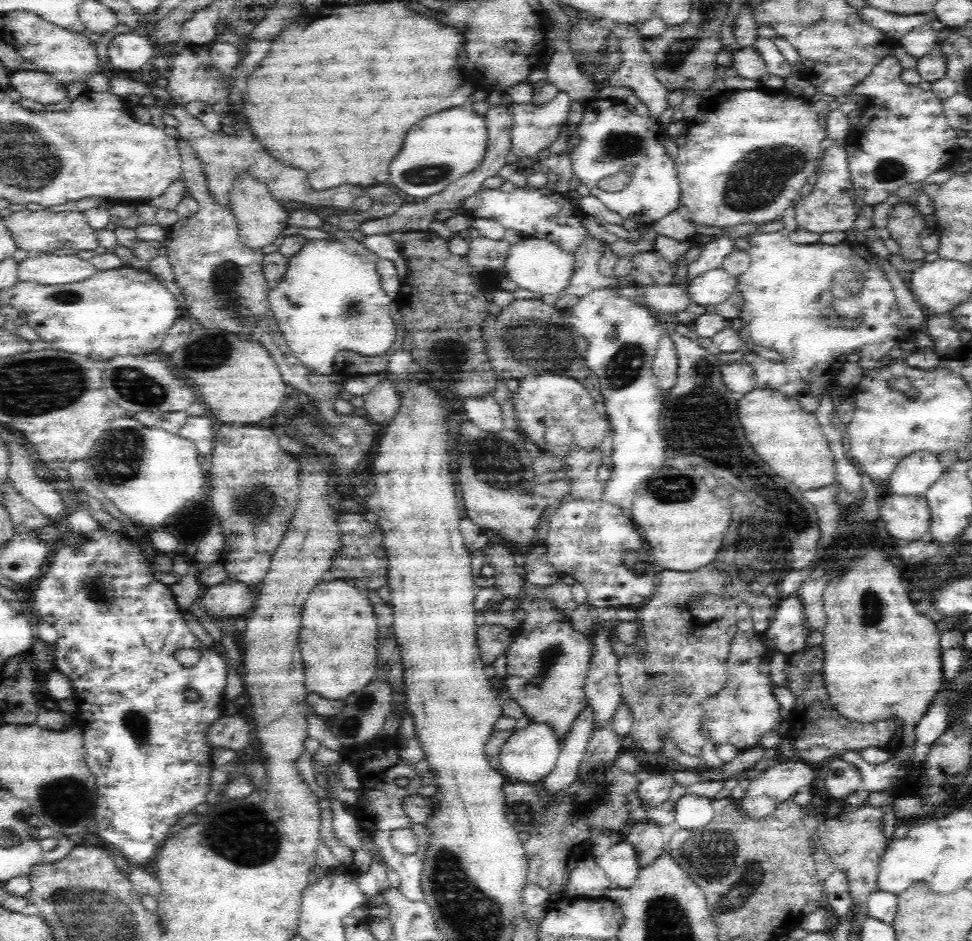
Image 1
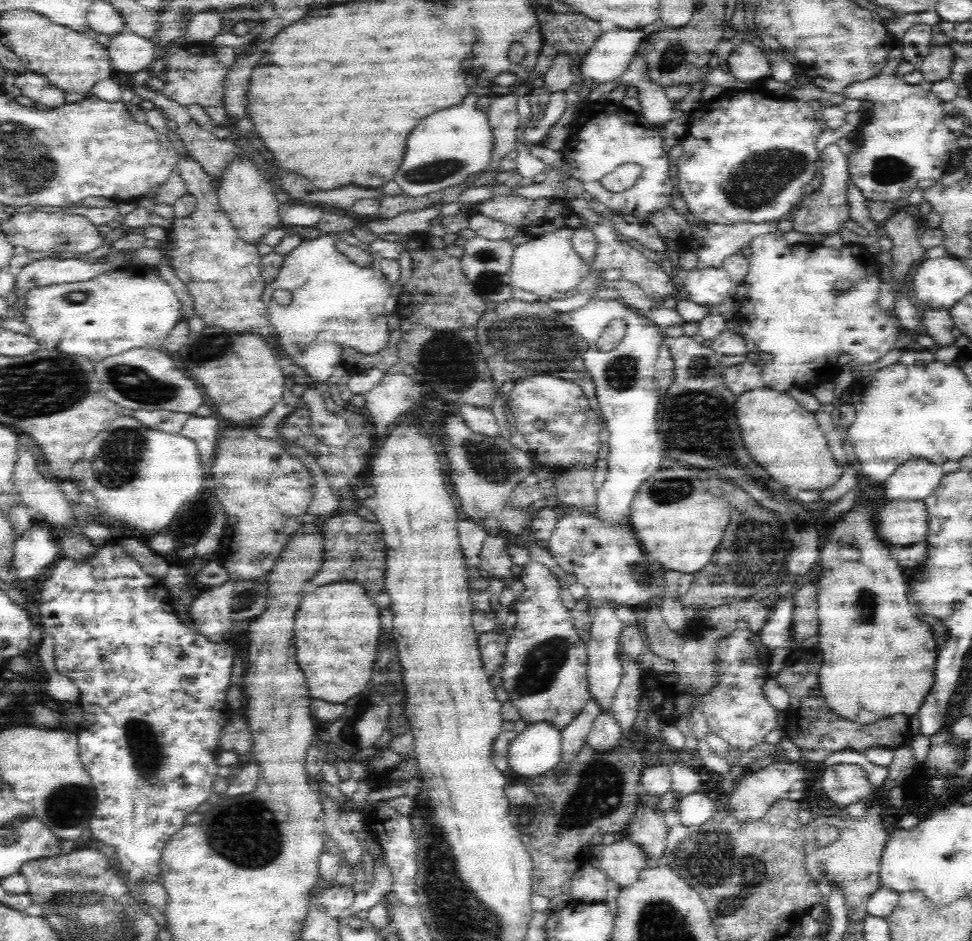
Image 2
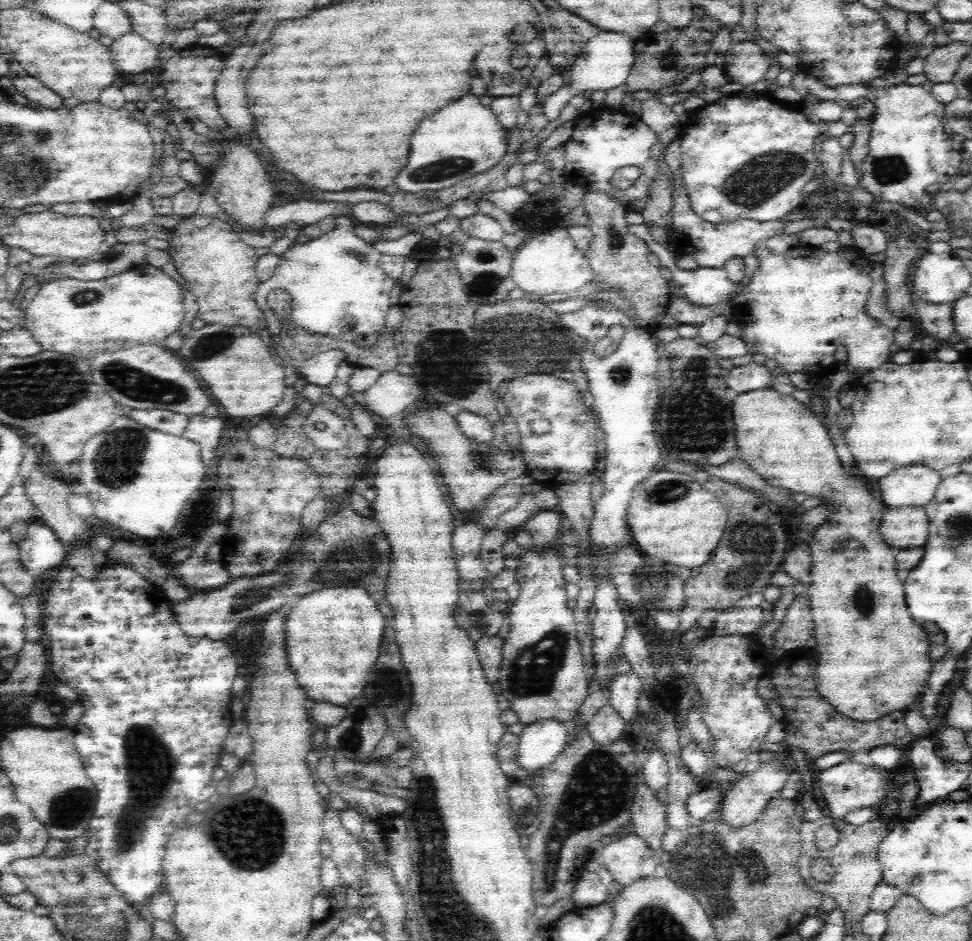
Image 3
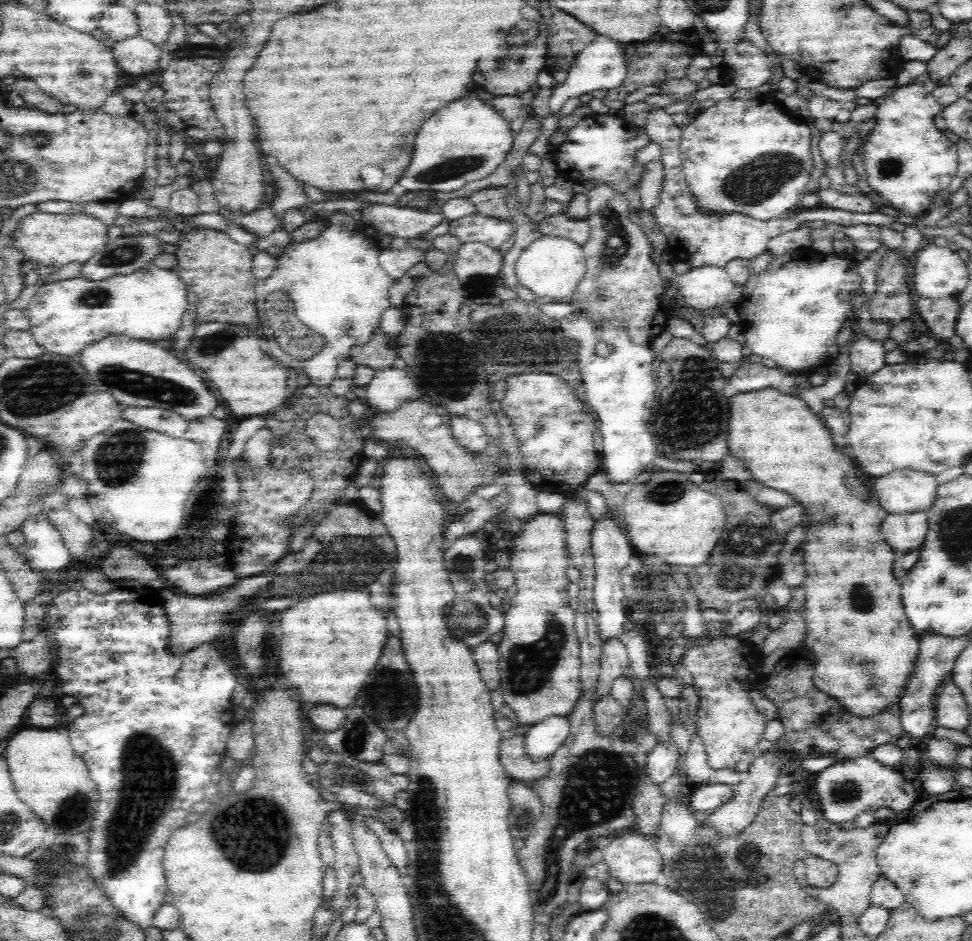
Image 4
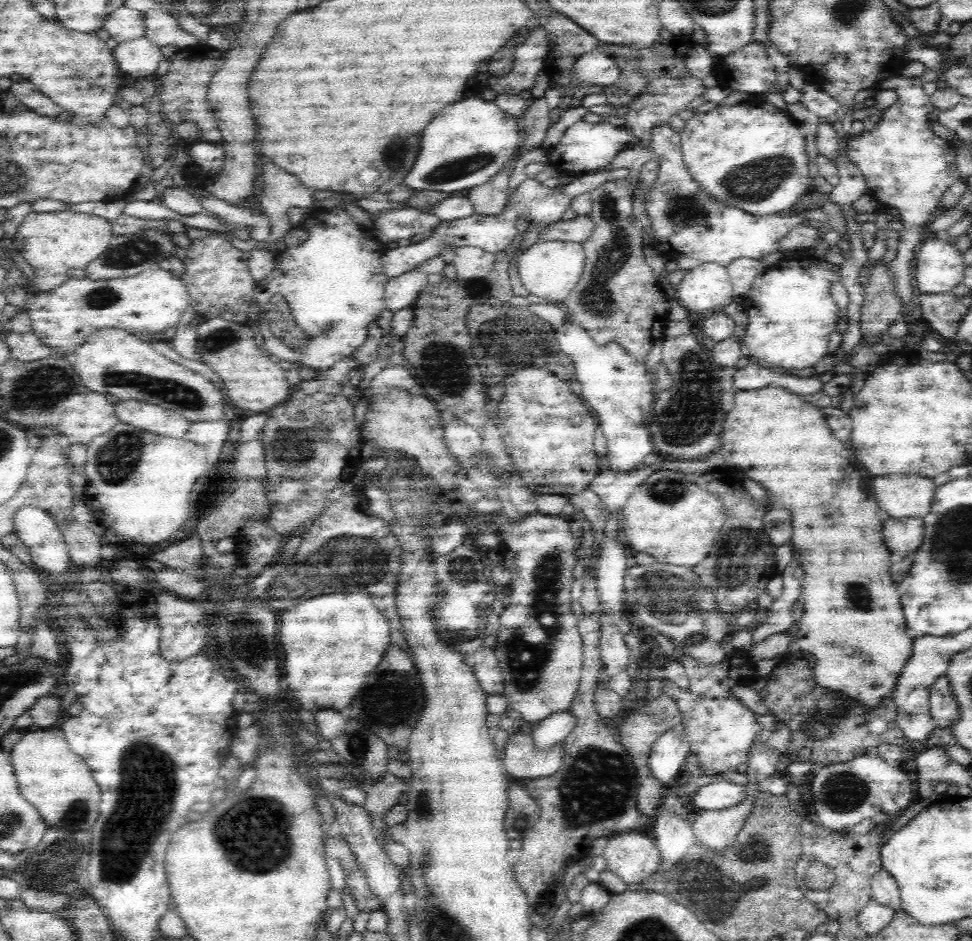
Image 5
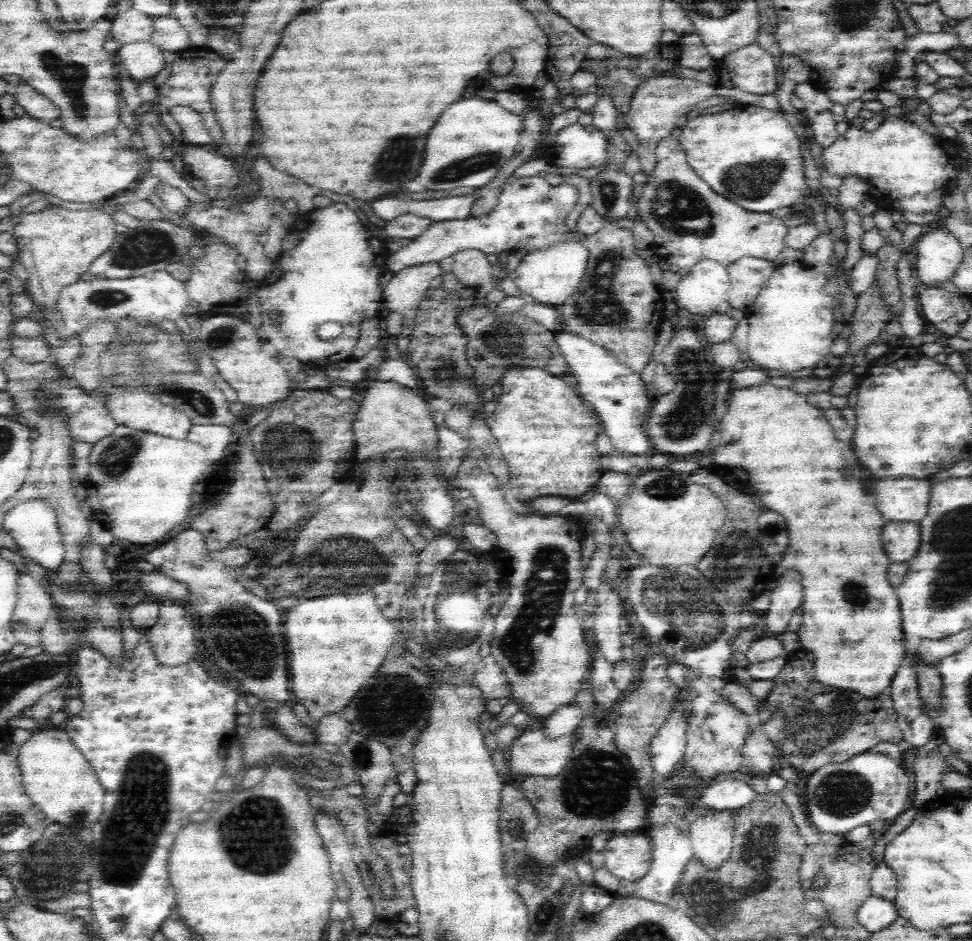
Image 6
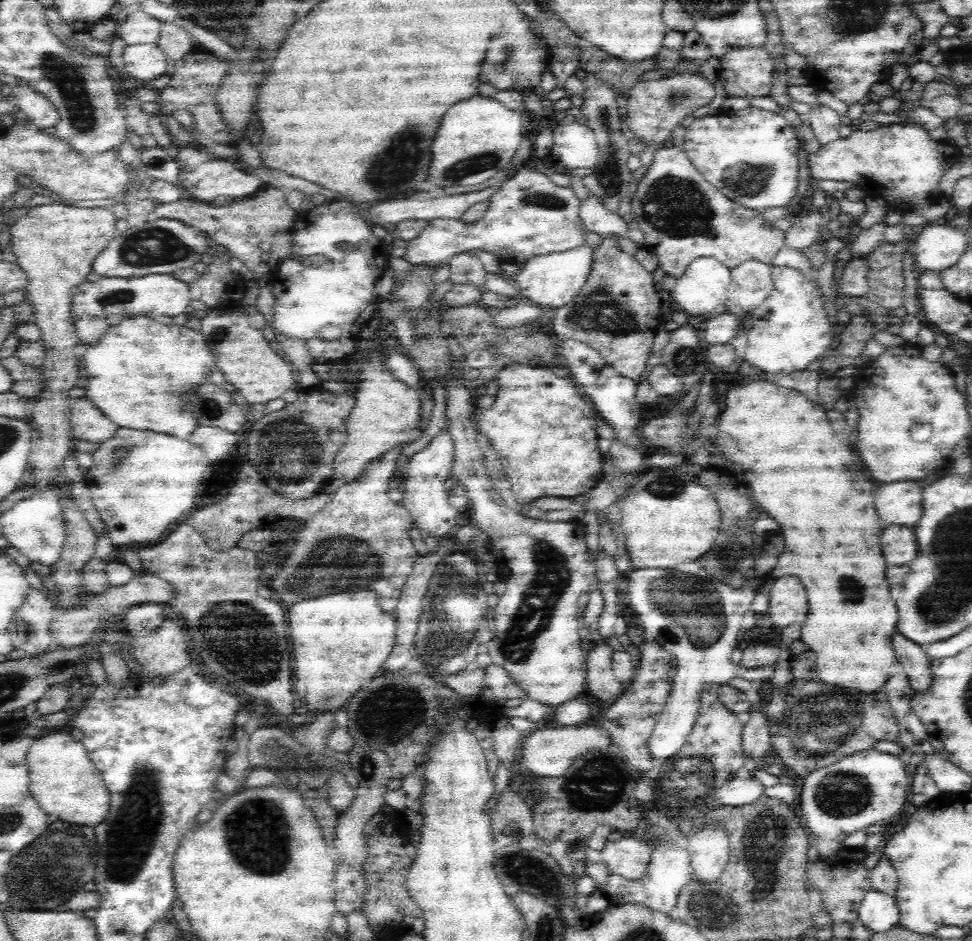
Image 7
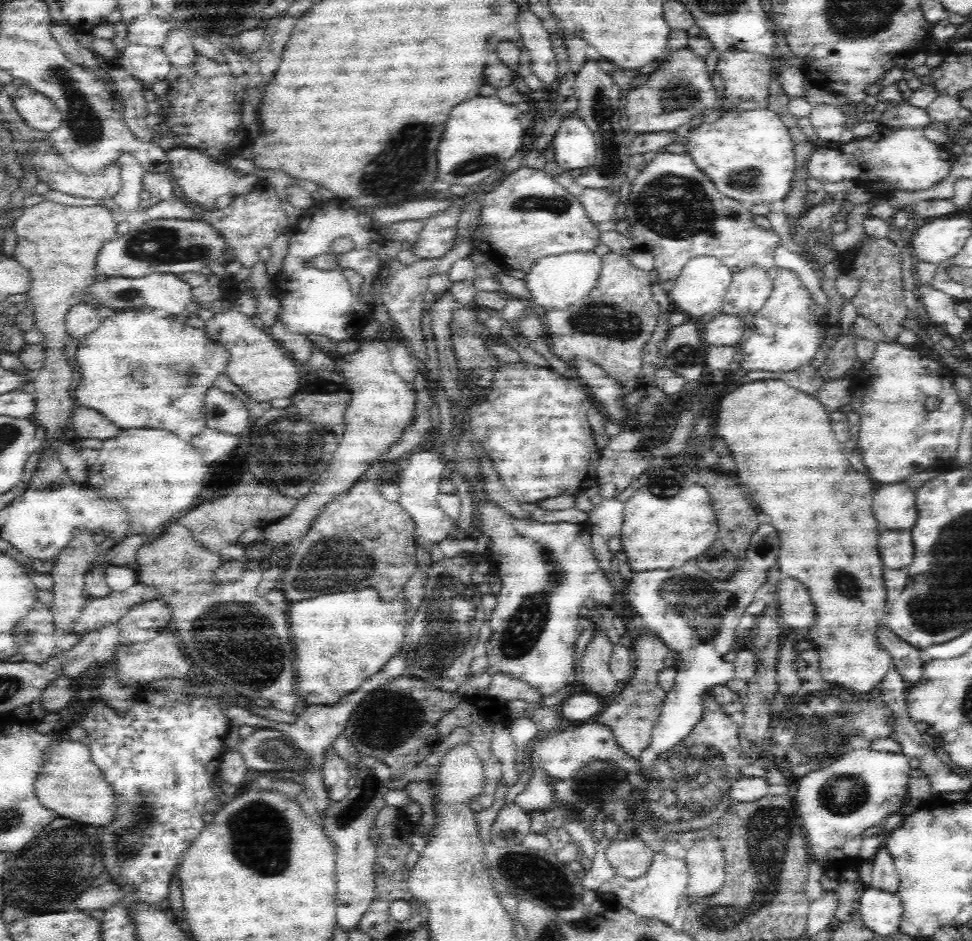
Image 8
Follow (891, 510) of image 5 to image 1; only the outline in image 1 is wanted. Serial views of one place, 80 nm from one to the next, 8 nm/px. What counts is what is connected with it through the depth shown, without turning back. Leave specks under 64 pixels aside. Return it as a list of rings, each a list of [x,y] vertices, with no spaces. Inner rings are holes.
[[[920,451],[904,458],[904,462],[888,479],[890,495],[920,495],[925,496],[928,489],[939,479],[945,471],[938,457],[930,451]]]

